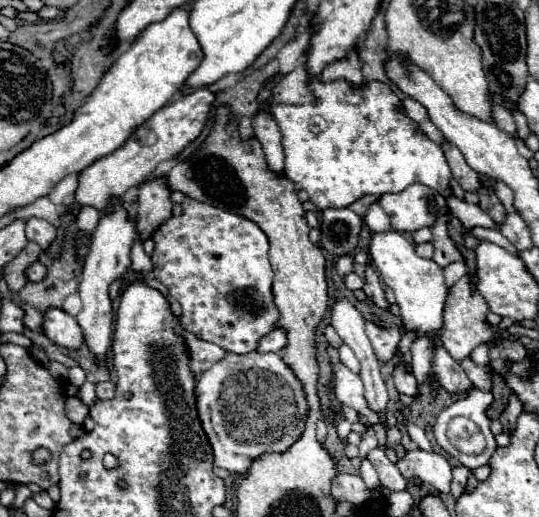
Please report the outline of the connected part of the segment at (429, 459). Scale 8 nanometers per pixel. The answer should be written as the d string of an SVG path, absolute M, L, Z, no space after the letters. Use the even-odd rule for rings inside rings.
M414 449L414 451L408 451L408 455L400 459L396 467L406 479L420 477L424 483L434 485L440 493L450 493L452 465L440 453L432 453L432 451L428 453L422 449Z

